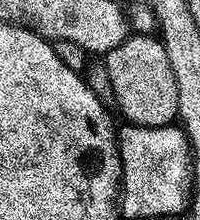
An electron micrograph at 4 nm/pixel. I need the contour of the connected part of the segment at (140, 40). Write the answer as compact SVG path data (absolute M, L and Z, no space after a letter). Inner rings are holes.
M128 35L111 53L105 54L108 79L112 79L114 105L132 125L160 127L175 124L178 115L176 103L176 75L172 75L172 63L168 63L168 51L164 51L157 36L134 37Z

